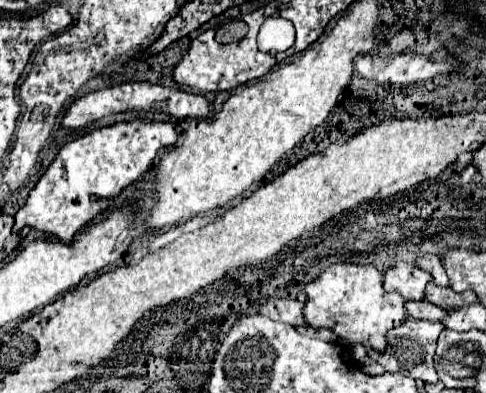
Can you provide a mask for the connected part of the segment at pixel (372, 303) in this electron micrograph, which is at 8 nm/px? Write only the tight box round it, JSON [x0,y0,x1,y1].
[303,263,407,351]

